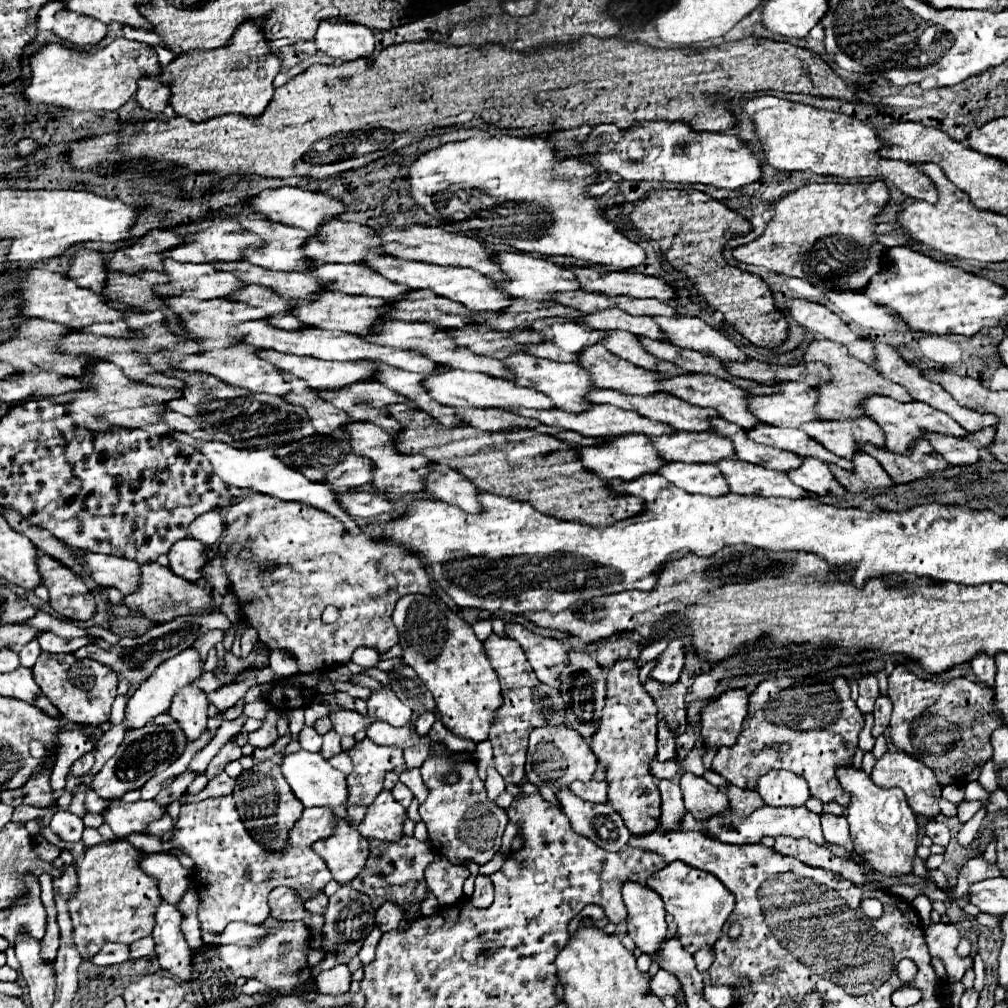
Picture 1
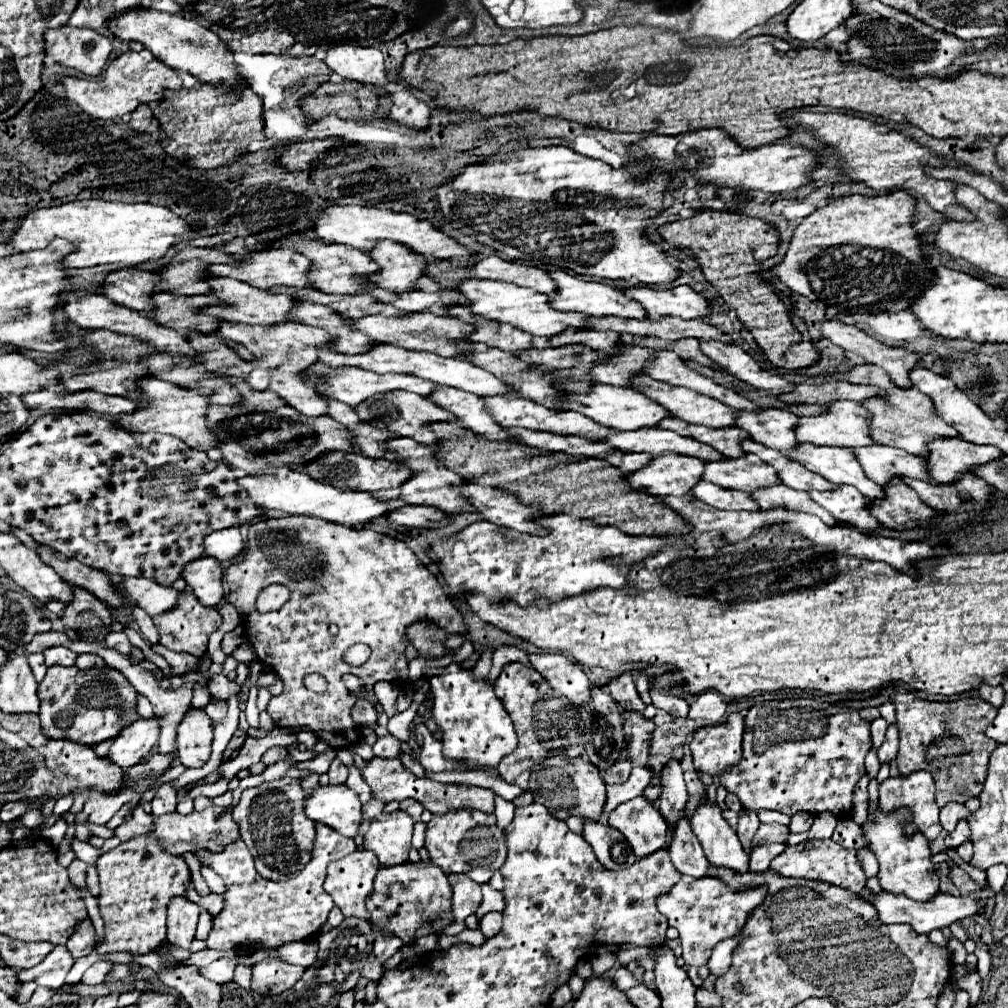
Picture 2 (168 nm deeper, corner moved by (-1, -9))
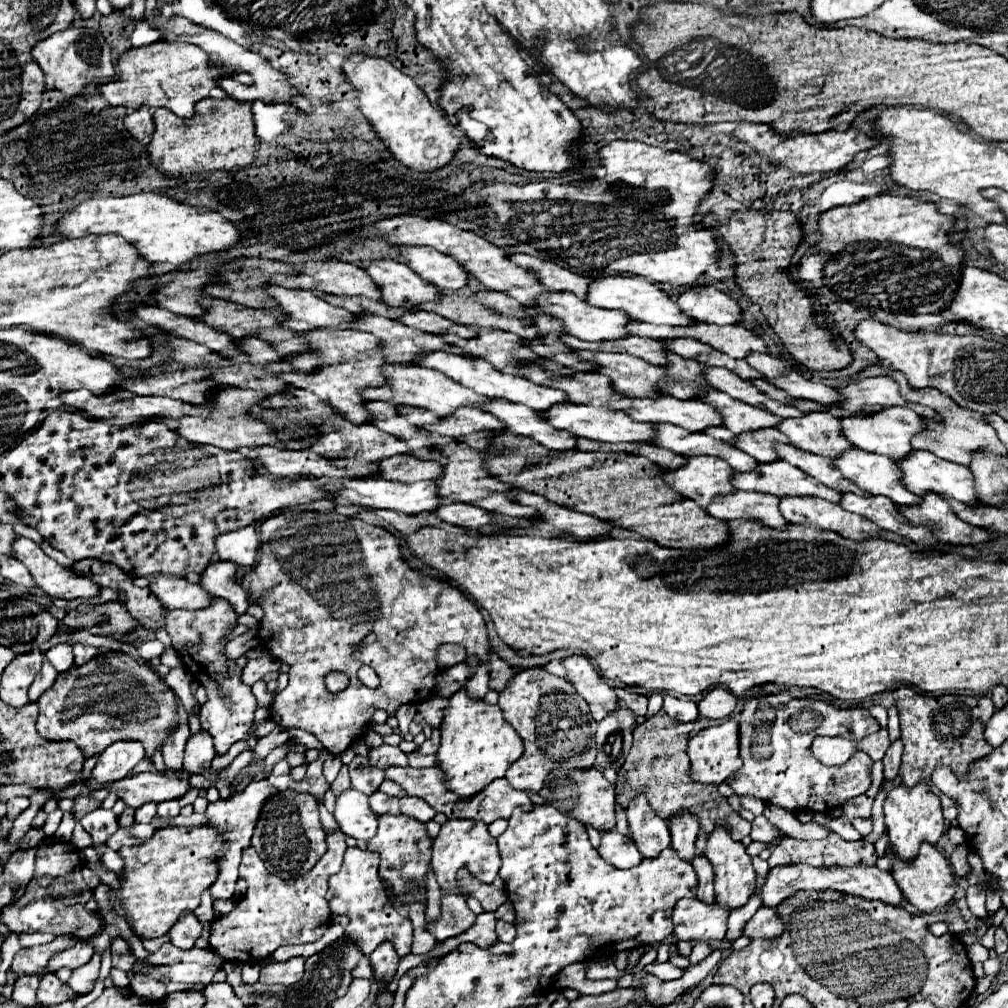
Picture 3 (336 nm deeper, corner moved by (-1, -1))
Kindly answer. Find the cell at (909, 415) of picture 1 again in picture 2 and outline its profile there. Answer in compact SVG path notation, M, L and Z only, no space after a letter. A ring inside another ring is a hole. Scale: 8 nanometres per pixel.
M936 439L930 445L930 475L938 483L958 483L964 473L972 473L976 467L986 465L1002 457L998 447L974 445L964 439Z

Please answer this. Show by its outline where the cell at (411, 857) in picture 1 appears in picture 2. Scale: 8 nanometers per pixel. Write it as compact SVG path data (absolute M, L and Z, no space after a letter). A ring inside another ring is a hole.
M432 861L428 863L404 863L402 867L380 867L374 893L366 901L368 913L372 917L372 925L396 933L404 945L418 941L422 935L434 935L436 923L438 927L450 925L454 919L446 913L452 911L452 887L448 877L440 867L434 867Z

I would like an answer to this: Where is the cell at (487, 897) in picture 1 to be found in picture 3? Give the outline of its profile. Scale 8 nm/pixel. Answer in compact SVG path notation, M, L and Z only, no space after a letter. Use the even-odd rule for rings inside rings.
M498 919L498 921L496 921L496 935L498 935L500 941L510 943L510 941L514 939L514 935L516 935L514 925L512 925L512 923L506 923L506 921L502 921L502 919Z

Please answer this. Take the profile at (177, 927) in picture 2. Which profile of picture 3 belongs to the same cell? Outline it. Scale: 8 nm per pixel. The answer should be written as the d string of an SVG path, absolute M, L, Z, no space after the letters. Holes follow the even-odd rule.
M186 913L182 915L182 919L178 923L174 923L174 927L170 929L170 941L180 947L180 949L192 949L194 941L200 937L202 933L202 923L196 919L194 913Z

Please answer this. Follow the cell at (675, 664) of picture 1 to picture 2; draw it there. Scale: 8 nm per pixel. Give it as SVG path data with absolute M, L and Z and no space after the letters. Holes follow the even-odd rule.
M670 673L666 675L660 675L652 689L650 689L650 697L652 697L652 703L658 707L658 709L664 709L668 711L670 715L674 717L688 717L688 703L680 697L680 687L670 683Z

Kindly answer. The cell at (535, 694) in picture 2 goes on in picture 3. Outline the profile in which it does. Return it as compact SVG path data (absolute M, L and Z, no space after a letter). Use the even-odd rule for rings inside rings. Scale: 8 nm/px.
M542 667L520 669L508 681L506 689L500 691L498 707L504 711L504 719L524 741L522 757L506 773L506 779L514 789L538 793L552 767L584 751L588 751L588 767L594 765L596 743L592 737L596 733L596 721L590 719L588 703L576 695L574 687L566 679L550 675Z

